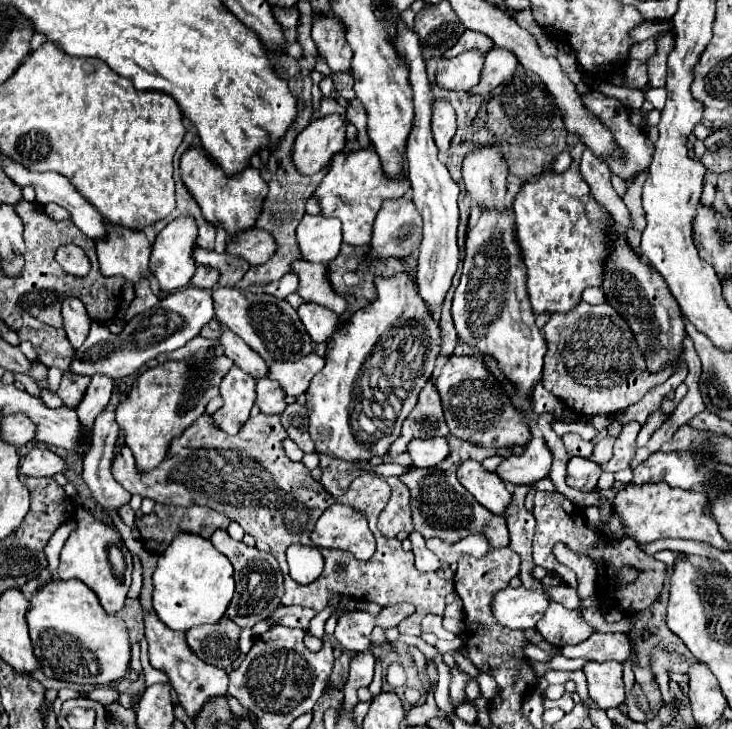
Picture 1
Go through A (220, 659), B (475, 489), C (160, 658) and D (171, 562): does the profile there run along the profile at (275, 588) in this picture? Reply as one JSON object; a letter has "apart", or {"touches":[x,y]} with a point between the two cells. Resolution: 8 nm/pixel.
{"A":{"touches":[233,621]},"B":"apart","C":"apart","D":{"touches":[233,571]}}

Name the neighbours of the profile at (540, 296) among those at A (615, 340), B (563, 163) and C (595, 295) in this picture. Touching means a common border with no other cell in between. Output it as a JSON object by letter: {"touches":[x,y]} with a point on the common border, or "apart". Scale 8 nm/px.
{"A":{"touches":[568,311]},"B":{"touches":[567,168]},"C":{"touches":[587,288]}}

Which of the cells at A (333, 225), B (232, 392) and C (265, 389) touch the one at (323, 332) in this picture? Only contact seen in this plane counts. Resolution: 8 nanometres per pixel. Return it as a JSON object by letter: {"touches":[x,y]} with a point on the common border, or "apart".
{"A":"apart","B":"apart","C":"apart"}

